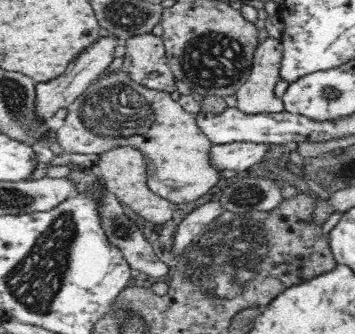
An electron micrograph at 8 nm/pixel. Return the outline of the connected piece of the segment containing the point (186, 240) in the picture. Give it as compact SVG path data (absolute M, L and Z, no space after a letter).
M212 201L198 206L198 208L186 215L179 223L175 237L173 249L176 249L178 255L180 256L182 250L193 241L195 236L198 236L205 229L206 225L216 220L223 212L223 207L219 201Z

